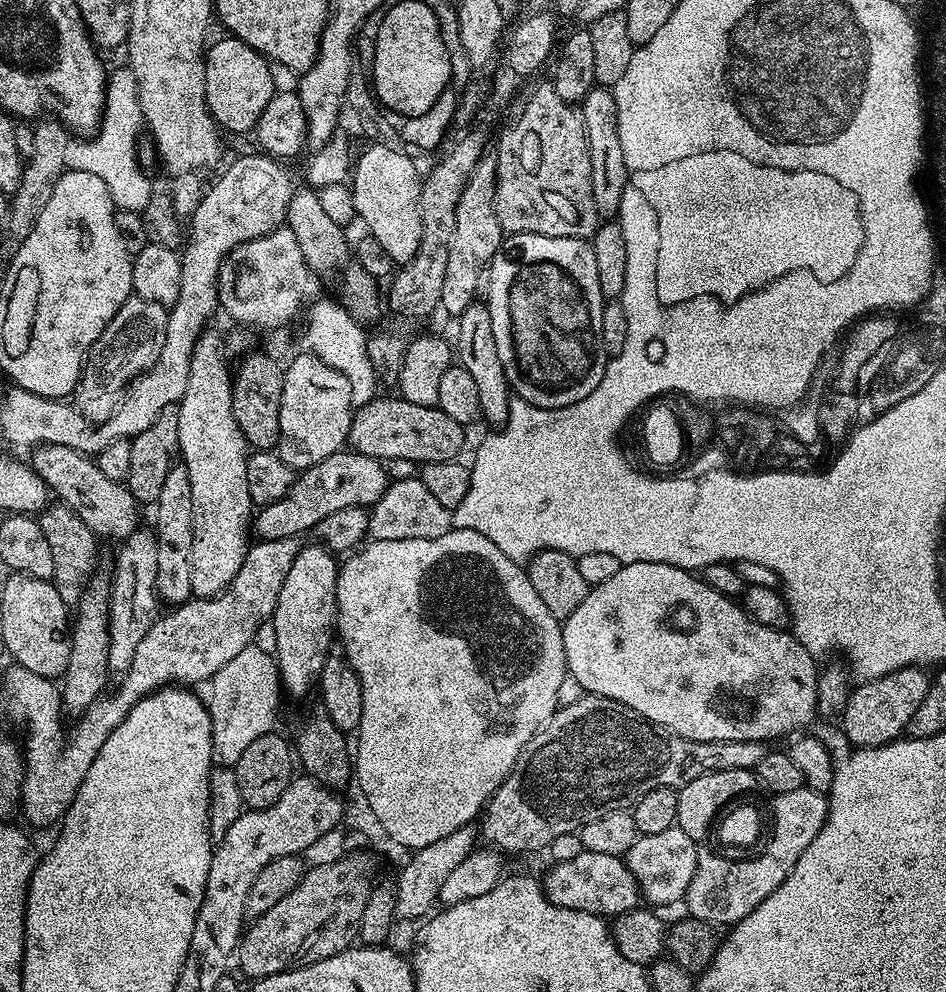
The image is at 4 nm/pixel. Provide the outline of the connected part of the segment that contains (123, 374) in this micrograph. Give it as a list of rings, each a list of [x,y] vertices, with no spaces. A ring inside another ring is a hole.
[[[133,294],[126,302],[122,302],[118,314],[114,314],[114,318],[107,323],[106,329],[102,330],[102,334],[88,348],[88,354],[84,357],[84,366],[80,369],[80,380],[76,384],[74,406],[90,423],[98,425],[107,422],[132,381],[150,366],[154,366],[154,362],[158,362],[158,354],[162,354],[162,342],[166,342],[167,321],[168,308],[156,301],[147,301],[146,298]]]

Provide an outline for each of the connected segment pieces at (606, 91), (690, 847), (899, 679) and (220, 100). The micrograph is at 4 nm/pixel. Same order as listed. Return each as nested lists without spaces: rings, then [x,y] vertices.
[[[597,86],[582,101],[586,138],[590,146],[590,186],[594,190],[594,210],[601,221],[619,217],[622,194],[626,190],[628,171],[626,158],[622,158],[622,142],[618,138],[618,110],[612,88]]]
[[[678,827],[662,830],[662,834],[637,835],[634,846],[630,846],[628,851],[626,863],[630,874],[634,874],[638,882],[641,897],[649,905],[657,904],[652,906],[660,909],[667,904],[679,905],[683,901],[690,886],[690,878],[694,876],[696,869],[698,859],[696,848],[698,848],[697,841],[692,840],[690,834],[686,834]]]
[[[923,667],[894,670],[882,678],[866,680],[848,693],[844,711],[838,717],[838,727],[854,748],[877,748],[905,735],[914,710],[922,706],[922,698],[930,683],[930,676]]]
[[[231,34],[225,37],[225,40],[220,40],[217,44],[209,43],[206,48],[206,102],[210,114],[225,133],[251,133],[258,118],[262,118],[262,110],[266,110],[266,102],[270,102],[270,98],[277,93],[272,81],[273,65],[246,42],[237,40]]]

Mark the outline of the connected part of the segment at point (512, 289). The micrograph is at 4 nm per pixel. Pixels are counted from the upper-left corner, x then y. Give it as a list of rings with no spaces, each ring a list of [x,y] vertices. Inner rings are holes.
[[[514,232],[505,235],[499,250],[494,254],[492,263],[486,269],[486,292],[487,288],[486,303],[490,310],[490,322],[494,326],[494,342],[498,346],[498,358],[502,358],[502,370],[506,370],[509,389],[515,395],[521,396],[523,400],[539,408],[561,408],[586,398],[586,394],[590,394],[590,390],[594,390],[594,386],[602,382],[606,363],[606,353],[602,342],[602,310],[606,298],[598,286],[598,262],[594,258],[594,250],[588,240],[530,234],[529,232]]]

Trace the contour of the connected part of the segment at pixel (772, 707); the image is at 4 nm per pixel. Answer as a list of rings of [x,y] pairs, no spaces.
[[[662,562],[621,564],[618,574],[613,574],[606,582],[593,584],[589,587],[586,598],[582,598],[582,606],[578,606],[578,610],[574,610],[574,614],[570,614],[570,618],[562,621],[562,627],[564,630],[562,642],[566,650],[568,676],[571,679],[576,679],[584,687],[585,693],[605,696],[614,702],[622,702],[626,706],[630,706],[630,710],[634,710],[639,716],[649,720],[651,724],[656,724],[659,728],[664,728],[687,740],[694,742],[714,742],[715,740],[769,742],[768,740],[776,740],[779,736],[789,735],[788,737],[791,737],[793,734],[807,729],[804,727],[812,719],[817,719],[817,657],[811,656],[806,650],[806,646],[802,646],[802,642],[798,642],[791,631],[762,626],[758,622],[754,622],[745,614],[743,607],[733,597],[718,594],[716,588],[710,587],[703,578],[693,574],[687,568],[670,566]]]

